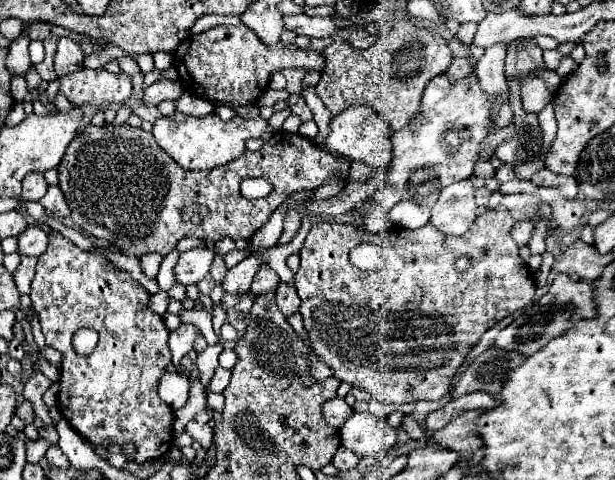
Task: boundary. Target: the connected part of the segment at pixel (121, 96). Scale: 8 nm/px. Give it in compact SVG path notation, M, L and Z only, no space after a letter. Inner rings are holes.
M80 69L72 75L60 77L60 91L66 99L74 105L94 105L94 107L108 107L112 103L122 105L132 93L132 81L126 73L106 73L104 69Z

